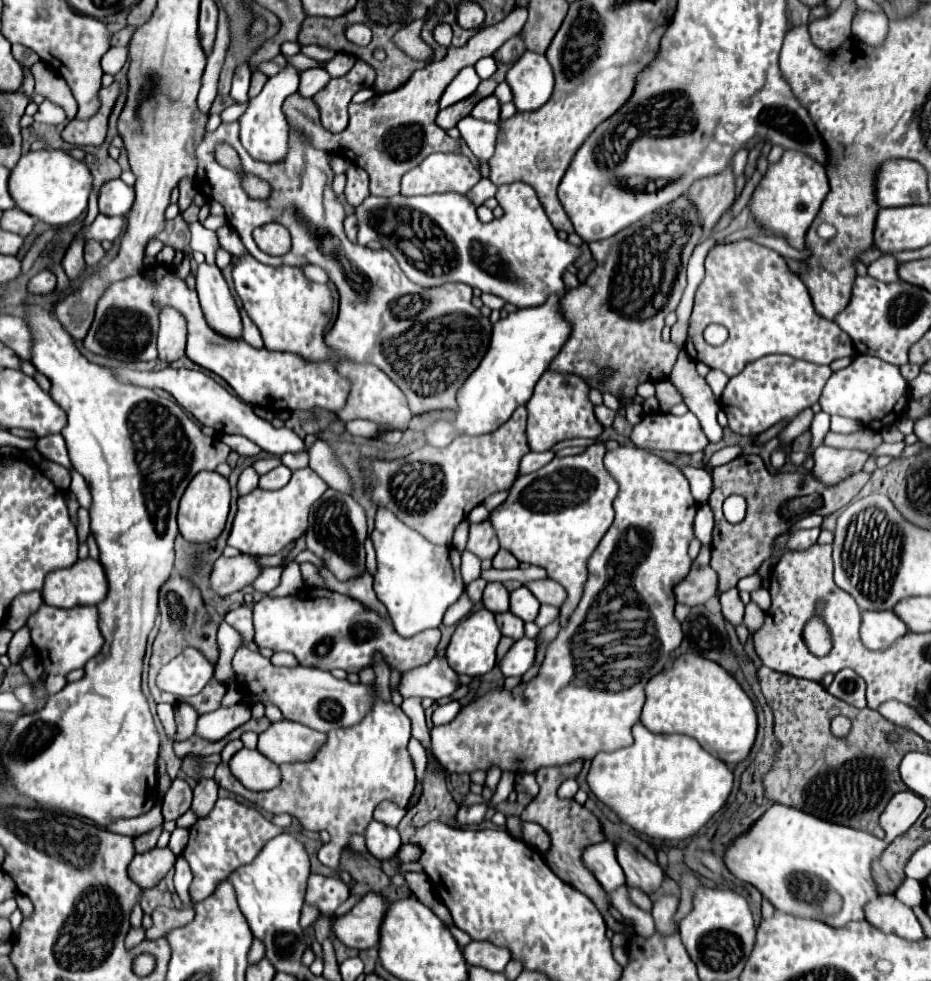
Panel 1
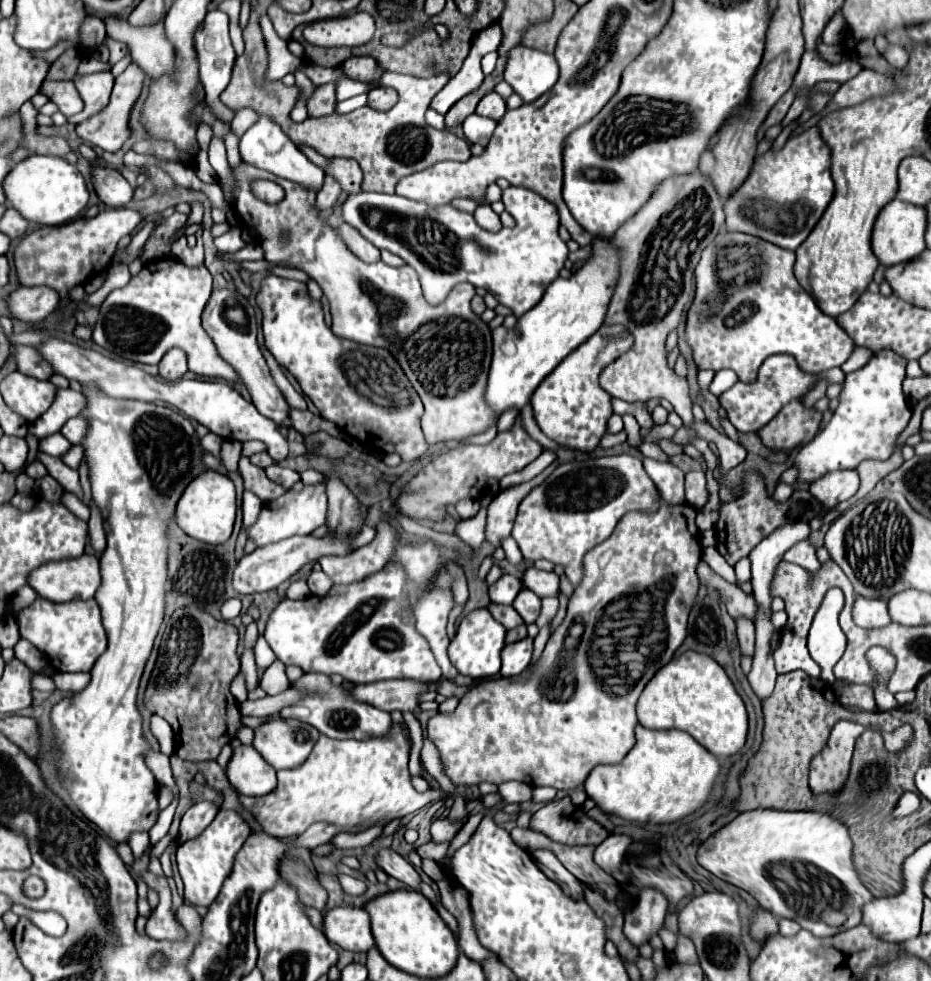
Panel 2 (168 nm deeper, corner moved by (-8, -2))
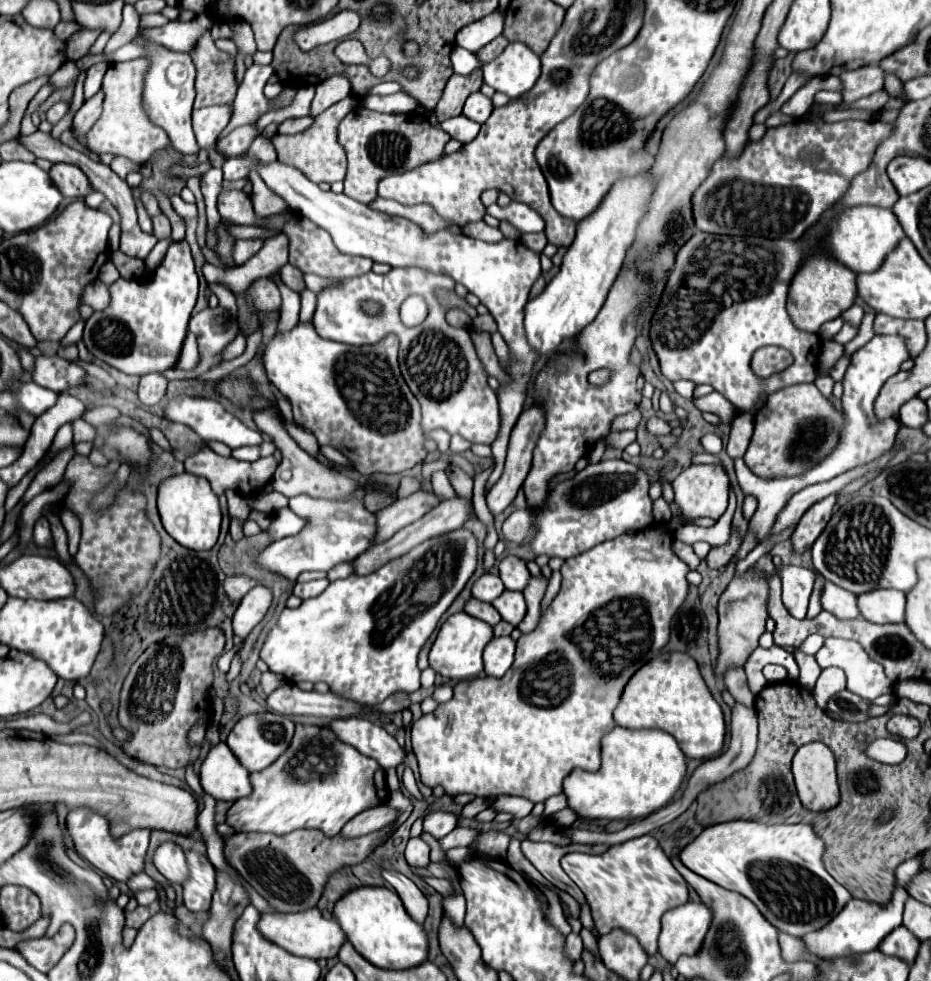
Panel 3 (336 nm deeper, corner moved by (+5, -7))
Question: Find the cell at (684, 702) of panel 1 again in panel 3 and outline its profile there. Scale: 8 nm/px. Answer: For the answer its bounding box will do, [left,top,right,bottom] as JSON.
[614,651,724,759]

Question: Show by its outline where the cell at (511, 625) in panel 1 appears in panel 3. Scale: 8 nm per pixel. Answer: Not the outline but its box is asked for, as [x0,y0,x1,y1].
[464,599,502,625]

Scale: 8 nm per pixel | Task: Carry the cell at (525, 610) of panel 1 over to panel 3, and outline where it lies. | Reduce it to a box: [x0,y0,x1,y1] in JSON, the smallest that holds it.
[492,591,526,625]

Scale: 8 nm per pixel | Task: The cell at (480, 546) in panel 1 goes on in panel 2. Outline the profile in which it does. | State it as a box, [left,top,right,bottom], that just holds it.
[485,474,545,548]

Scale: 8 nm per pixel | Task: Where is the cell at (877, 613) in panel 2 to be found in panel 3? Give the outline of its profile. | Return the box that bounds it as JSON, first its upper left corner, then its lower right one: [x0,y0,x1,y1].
[820,581,860,619]

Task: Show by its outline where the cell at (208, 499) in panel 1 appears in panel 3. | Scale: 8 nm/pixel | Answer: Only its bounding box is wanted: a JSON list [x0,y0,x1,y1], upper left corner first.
[158,473,220,551]

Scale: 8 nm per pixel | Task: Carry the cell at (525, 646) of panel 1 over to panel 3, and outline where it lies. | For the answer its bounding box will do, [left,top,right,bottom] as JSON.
[484,637,514,677]

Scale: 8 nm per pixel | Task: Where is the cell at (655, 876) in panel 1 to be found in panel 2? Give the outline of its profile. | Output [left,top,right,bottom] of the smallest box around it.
[623,886,669,946]

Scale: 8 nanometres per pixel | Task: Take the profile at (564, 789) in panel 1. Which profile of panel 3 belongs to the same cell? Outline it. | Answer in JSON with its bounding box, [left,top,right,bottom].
[544,793,568,815]

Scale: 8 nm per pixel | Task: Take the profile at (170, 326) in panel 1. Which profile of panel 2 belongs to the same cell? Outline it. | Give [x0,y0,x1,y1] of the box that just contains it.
[159,348,187,382]

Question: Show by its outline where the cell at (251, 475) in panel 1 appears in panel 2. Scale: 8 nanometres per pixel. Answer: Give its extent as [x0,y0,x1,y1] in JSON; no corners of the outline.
[241,490,263,526]

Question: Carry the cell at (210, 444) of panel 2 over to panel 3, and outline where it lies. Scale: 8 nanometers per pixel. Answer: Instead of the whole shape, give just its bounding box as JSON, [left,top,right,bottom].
[184,447,278,499]

